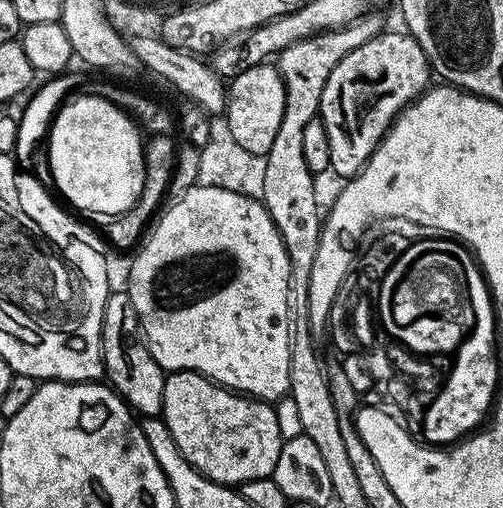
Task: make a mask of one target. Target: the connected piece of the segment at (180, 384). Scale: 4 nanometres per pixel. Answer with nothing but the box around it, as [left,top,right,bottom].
[162,371,282,485]

